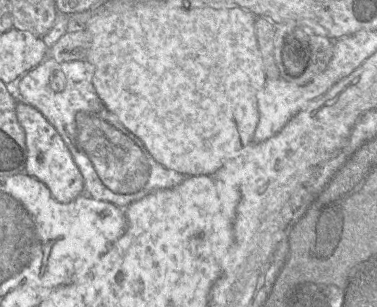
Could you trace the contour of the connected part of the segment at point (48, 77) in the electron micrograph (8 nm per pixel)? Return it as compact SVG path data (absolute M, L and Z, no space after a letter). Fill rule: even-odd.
M47 56L39 65L29 70L18 85L17 101L37 109L56 129L66 144L83 176L84 194L124 209L150 193L173 188L187 177L191 177L167 169L153 159L141 141L127 130L116 115L104 105L92 82L94 72L95 67L86 60L57 62Z

